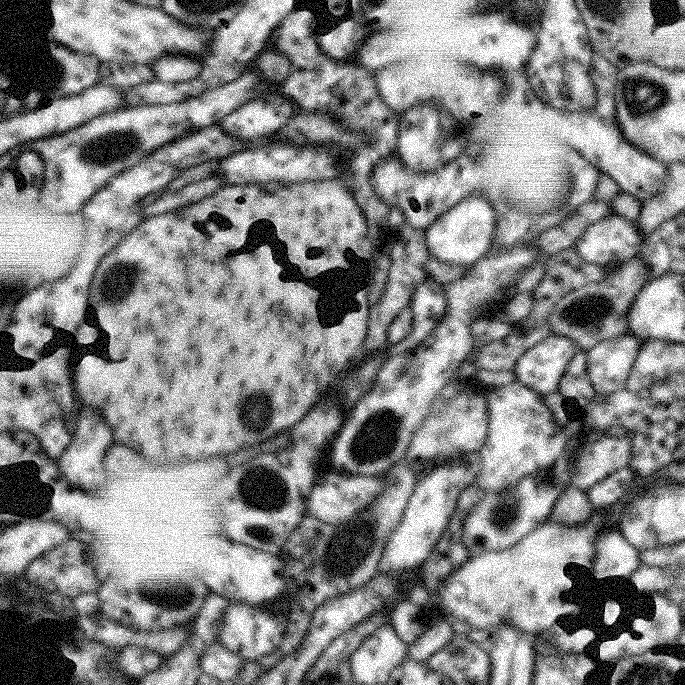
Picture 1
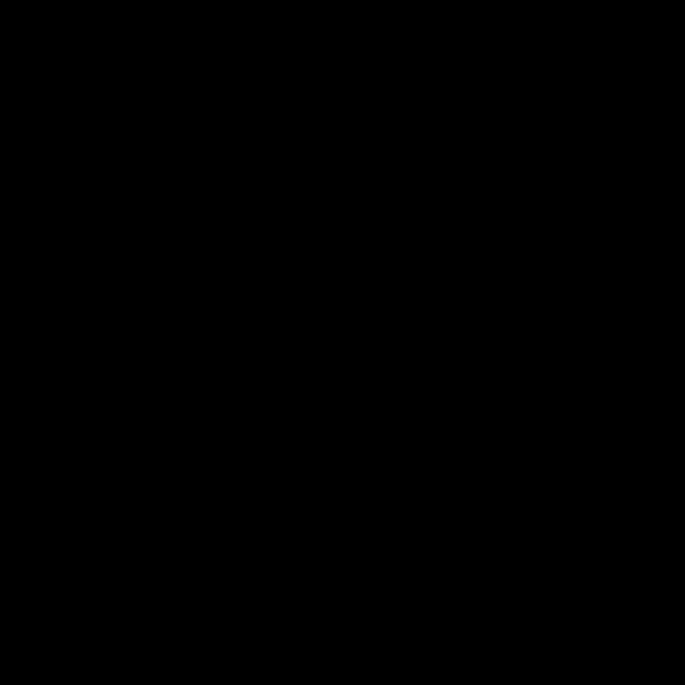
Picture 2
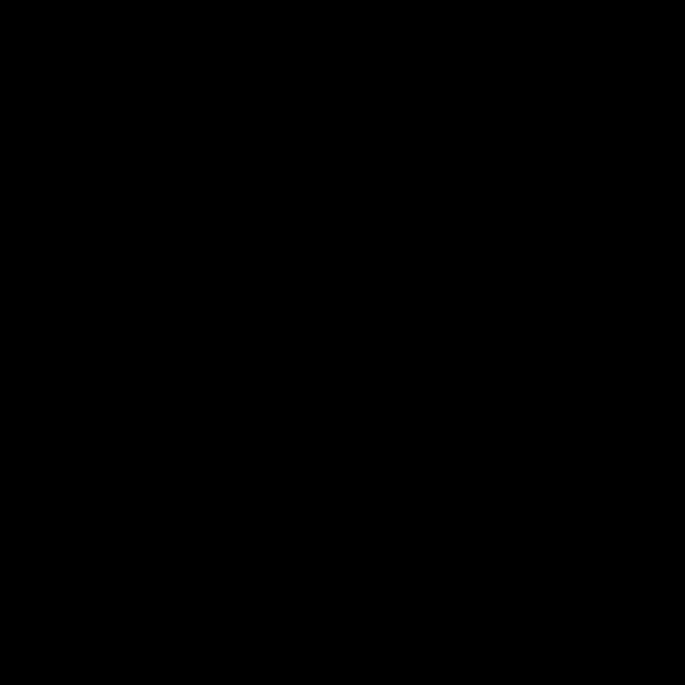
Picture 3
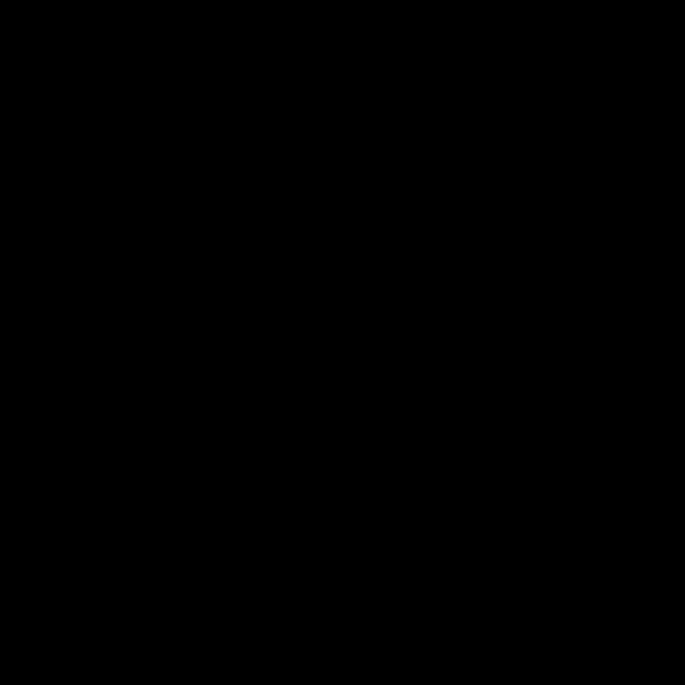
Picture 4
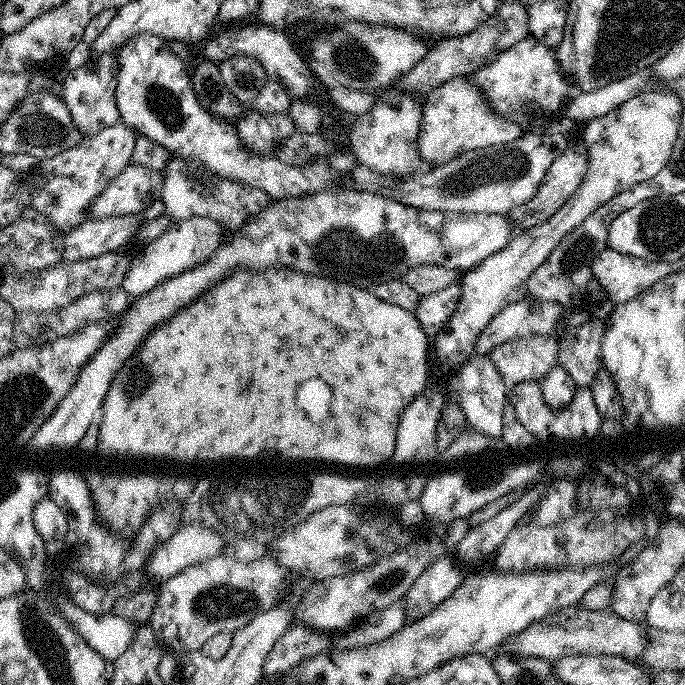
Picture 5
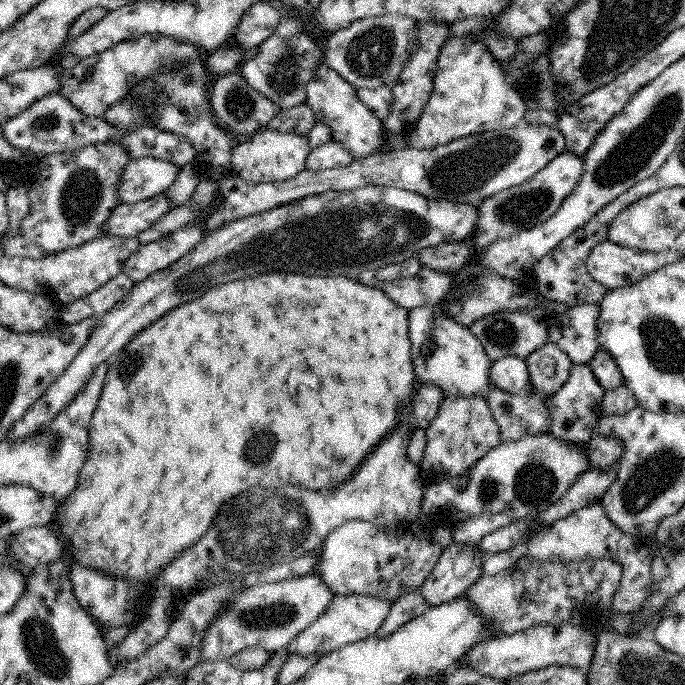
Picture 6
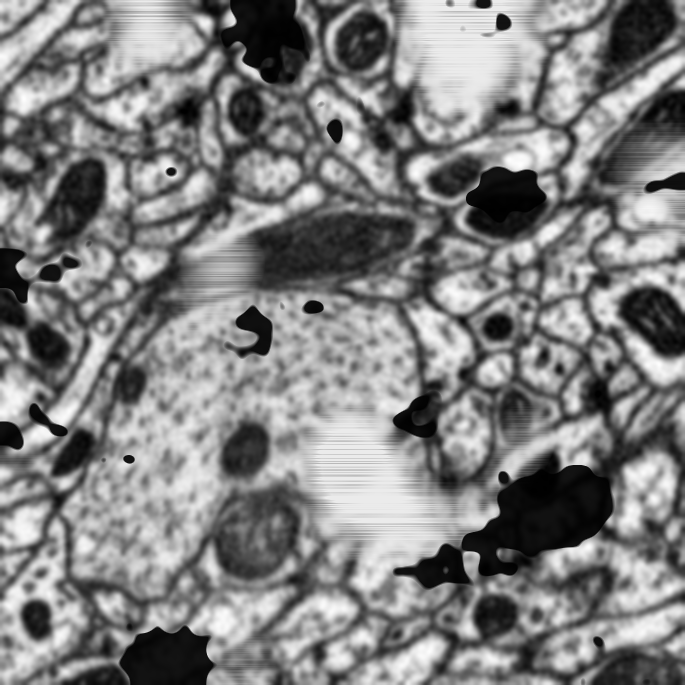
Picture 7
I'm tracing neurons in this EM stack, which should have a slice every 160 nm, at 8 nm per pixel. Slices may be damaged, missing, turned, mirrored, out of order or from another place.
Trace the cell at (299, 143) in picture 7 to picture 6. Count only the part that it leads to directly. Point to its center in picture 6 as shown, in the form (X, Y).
(302, 119)

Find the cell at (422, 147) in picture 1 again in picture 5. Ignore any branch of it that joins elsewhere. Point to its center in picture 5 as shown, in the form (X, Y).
(460, 118)

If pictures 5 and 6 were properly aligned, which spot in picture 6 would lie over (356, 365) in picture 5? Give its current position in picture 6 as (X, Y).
(343, 344)

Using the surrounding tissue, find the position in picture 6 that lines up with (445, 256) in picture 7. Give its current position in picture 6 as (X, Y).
(448, 257)

